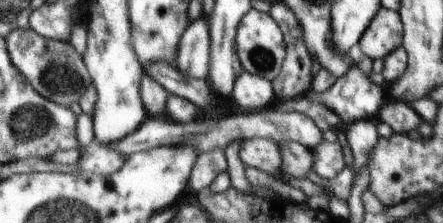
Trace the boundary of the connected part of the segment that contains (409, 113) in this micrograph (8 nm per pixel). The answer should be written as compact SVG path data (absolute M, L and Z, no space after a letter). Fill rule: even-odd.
M389 100L381 106L379 118L386 122L394 133L405 135L412 130L418 130L423 120L411 105L394 100Z

